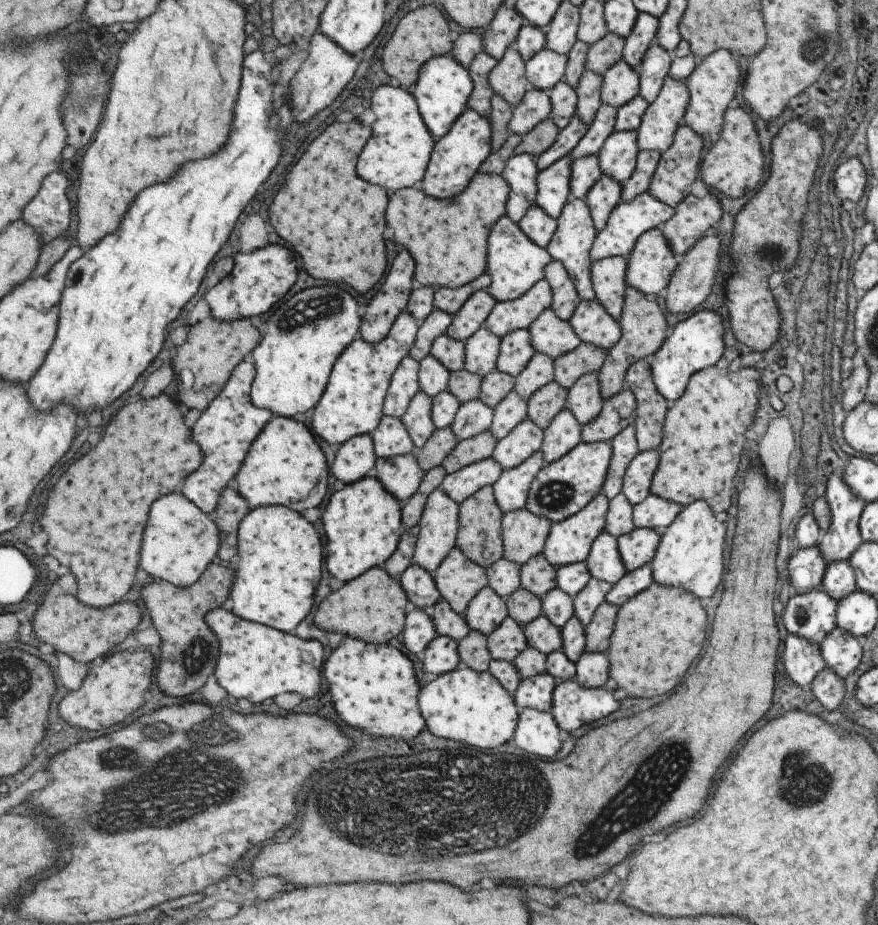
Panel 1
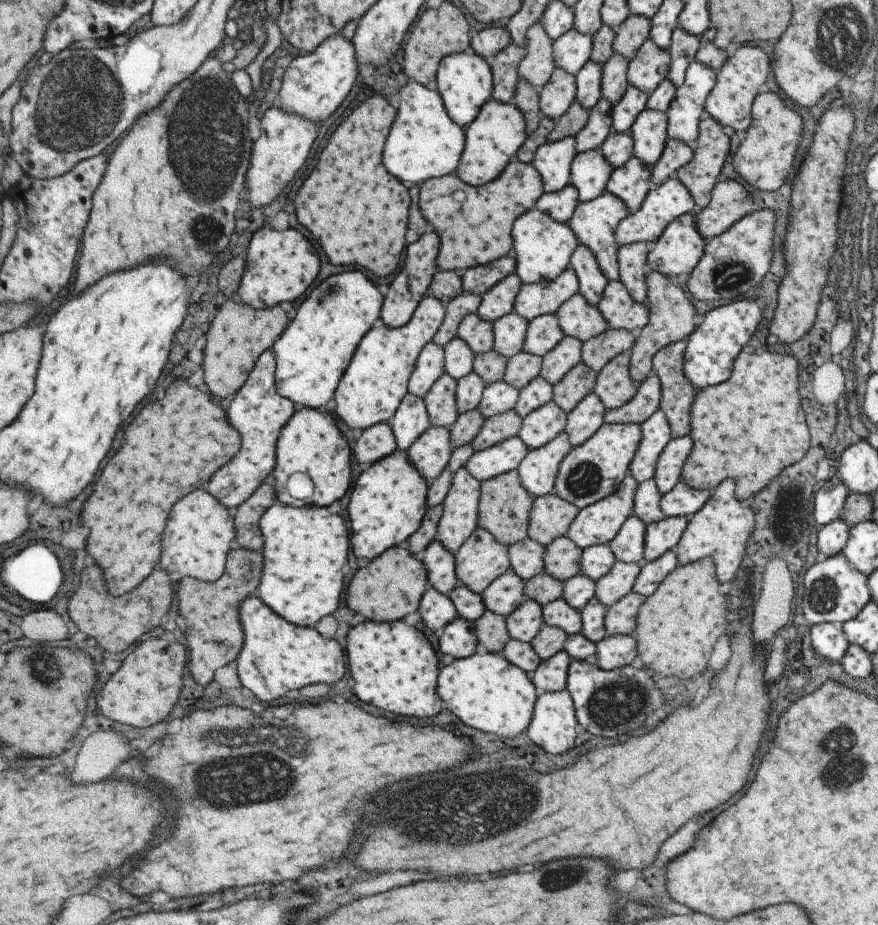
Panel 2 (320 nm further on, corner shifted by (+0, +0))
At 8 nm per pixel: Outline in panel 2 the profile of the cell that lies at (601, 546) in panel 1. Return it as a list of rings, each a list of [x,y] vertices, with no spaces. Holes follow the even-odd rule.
[[[629,515],[617,534],[608,542],[617,561],[637,563],[643,561],[645,523],[635,515]]]

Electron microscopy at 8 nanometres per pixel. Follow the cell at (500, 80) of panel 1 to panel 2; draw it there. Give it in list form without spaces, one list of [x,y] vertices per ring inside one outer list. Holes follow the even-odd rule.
[[[539,22],[533,23],[526,32],[525,56],[519,61],[518,78],[524,78],[538,92],[549,80],[553,69],[552,38]]]

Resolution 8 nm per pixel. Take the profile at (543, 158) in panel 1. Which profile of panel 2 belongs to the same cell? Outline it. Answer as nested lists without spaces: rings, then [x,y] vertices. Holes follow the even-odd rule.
[[[603,96],[589,109],[585,126],[573,136],[577,153],[600,148],[611,132],[611,109],[612,105]]]

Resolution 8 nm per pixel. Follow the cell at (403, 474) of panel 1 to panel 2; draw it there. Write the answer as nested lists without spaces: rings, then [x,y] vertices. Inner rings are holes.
[[[429,426],[406,450],[409,462],[430,482],[445,468],[452,455],[448,429]]]

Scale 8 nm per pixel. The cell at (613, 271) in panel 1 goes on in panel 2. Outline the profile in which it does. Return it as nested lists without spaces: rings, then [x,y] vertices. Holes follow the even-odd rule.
[[[644,242],[621,245],[616,252],[618,280],[624,284],[629,296],[638,303],[646,302],[646,256],[649,244]]]

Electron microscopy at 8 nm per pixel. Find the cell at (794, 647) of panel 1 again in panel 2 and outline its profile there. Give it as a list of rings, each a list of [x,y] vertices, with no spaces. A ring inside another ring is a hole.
[[[819,623],[809,627],[811,647],[818,655],[831,662],[839,662],[849,643],[839,624]]]

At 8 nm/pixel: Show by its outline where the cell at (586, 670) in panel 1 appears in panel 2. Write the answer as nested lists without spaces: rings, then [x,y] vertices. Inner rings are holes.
[[[632,634],[605,636],[594,643],[596,651],[592,661],[604,671],[621,668],[637,658],[636,642]]]

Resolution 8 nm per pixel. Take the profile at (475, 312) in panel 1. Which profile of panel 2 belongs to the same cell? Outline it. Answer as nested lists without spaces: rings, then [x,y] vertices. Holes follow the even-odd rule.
[[[514,272],[502,278],[480,296],[480,305],[475,314],[482,321],[492,323],[500,316],[513,312],[515,295],[519,292],[521,284]]]

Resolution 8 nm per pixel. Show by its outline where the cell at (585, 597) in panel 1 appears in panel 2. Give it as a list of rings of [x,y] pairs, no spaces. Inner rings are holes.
[[[616,560],[605,574],[594,582],[594,597],[604,607],[615,604],[632,590],[643,563],[643,561],[626,563]]]

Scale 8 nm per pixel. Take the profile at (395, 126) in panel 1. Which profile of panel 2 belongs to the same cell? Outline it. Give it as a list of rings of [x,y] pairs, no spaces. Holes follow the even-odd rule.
[[[408,80],[399,89],[396,117],[383,145],[383,166],[401,182],[417,184],[455,172],[463,147],[464,128],[449,118],[438,90]]]

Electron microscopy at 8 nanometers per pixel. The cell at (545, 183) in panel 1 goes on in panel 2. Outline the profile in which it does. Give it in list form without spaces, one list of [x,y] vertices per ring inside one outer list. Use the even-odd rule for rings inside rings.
[[[599,149],[577,153],[570,166],[569,184],[578,190],[578,202],[590,201],[605,191],[613,169]]]

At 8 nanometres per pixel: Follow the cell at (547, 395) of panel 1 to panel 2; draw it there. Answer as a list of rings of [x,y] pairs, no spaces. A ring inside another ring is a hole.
[[[579,361],[559,382],[552,385],[552,401],[567,414],[587,393],[592,392],[595,377],[596,373]]]

